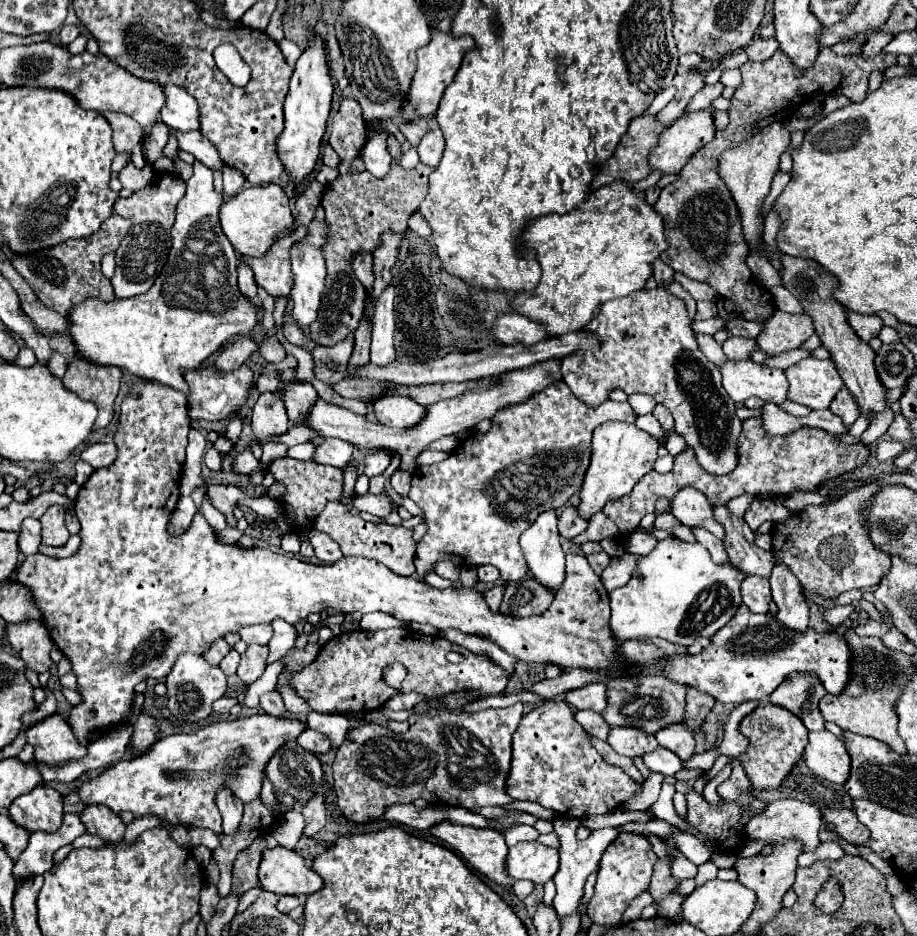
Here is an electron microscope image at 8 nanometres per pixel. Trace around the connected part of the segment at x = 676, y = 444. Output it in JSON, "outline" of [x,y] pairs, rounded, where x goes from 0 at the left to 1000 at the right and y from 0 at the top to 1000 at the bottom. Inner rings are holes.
{"outline":[[[736,462],[733,463],[728,466],[725,478],[731,486],[737,487],[748,479],[749,474],[747,474],[747,470],[743,465]]]}

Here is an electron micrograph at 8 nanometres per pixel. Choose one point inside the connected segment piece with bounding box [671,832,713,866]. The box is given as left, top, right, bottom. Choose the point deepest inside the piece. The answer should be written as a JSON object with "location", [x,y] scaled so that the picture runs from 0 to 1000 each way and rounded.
{"location":[758,908]}

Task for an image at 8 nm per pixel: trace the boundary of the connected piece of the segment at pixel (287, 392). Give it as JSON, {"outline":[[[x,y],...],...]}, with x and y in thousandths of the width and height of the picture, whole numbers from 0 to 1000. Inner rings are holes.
{"outline":[[[337,408],[311,410],[300,421],[309,427],[309,432],[313,436],[313,442],[315,442],[315,449],[322,455],[326,455],[333,449],[337,436],[346,427],[346,419],[344,419],[344,415]]]}

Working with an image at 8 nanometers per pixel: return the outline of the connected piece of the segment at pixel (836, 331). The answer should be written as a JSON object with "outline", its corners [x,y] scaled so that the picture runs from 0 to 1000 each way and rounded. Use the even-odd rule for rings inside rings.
{"outline":[[[854,274],[852,280],[854,280],[852,297],[854,297],[856,308],[876,325],[878,333],[887,340],[889,355],[893,357],[897,370],[906,376],[906,385],[911,387],[926,419],[935,425],[939,438],[948,440],[952,447],[954,442],[969,436],[969,432],[965,429],[967,417],[961,412],[961,406],[956,404],[954,389],[952,389],[954,376],[941,363],[935,363],[930,350],[924,346],[921,329],[917,325],[913,325],[913,321],[908,318],[908,308],[913,303],[913,299],[908,299],[908,295],[904,295],[904,293],[891,293],[893,284],[887,282],[884,278],[878,278],[878,276]]]}

